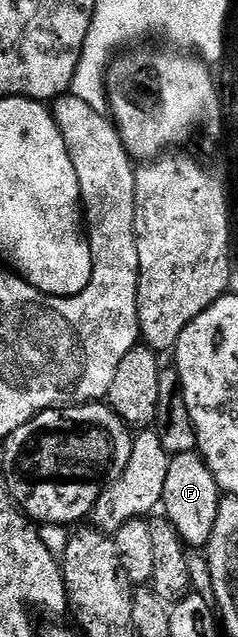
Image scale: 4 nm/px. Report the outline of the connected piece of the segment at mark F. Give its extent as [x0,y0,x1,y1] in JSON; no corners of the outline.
[161,452,222,547]

